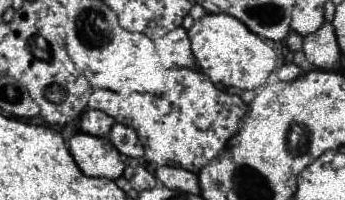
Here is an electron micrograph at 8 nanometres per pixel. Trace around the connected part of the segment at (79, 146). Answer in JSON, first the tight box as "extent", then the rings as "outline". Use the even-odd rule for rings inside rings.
{"extent":[69,133,125,179],"outline":[[[79,133],[69,141],[69,149],[77,167],[89,177],[119,179],[125,171],[121,153],[103,137]]]}

